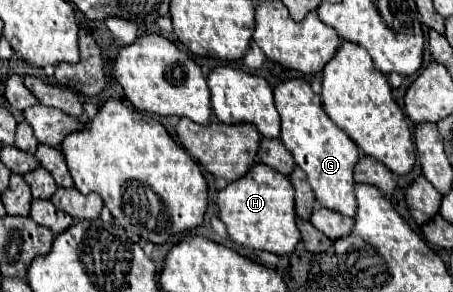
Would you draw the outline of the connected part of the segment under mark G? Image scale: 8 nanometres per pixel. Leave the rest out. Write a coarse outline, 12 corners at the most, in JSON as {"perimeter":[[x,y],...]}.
{"perimeter":[[302,78],[274,86],[280,140],[318,206],[354,216],[358,146]]}

